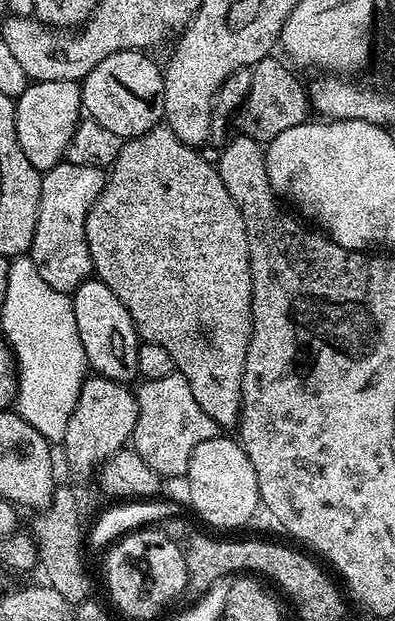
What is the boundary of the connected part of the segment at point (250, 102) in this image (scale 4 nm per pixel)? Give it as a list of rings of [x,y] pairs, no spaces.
[[[270,57],[253,64],[249,71],[249,92],[236,112],[236,130],[262,145],[267,145],[272,139],[279,137],[279,133],[295,129],[295,125],[303,125],[311,119],[311,104],[306,84],[300,83],[292,75],[294,72],[280,58],[278,59]]]

